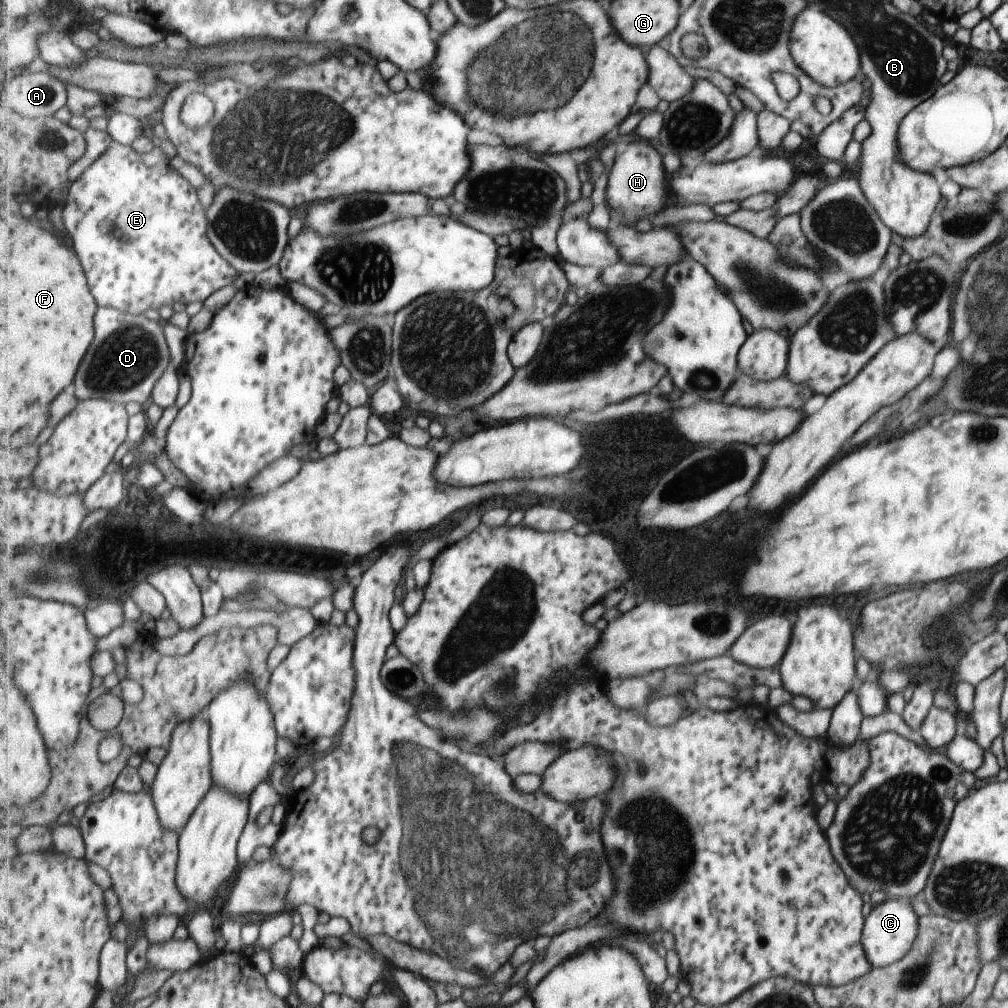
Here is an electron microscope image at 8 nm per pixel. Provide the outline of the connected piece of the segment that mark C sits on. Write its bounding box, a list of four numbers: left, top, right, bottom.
[861,898,918,968]

